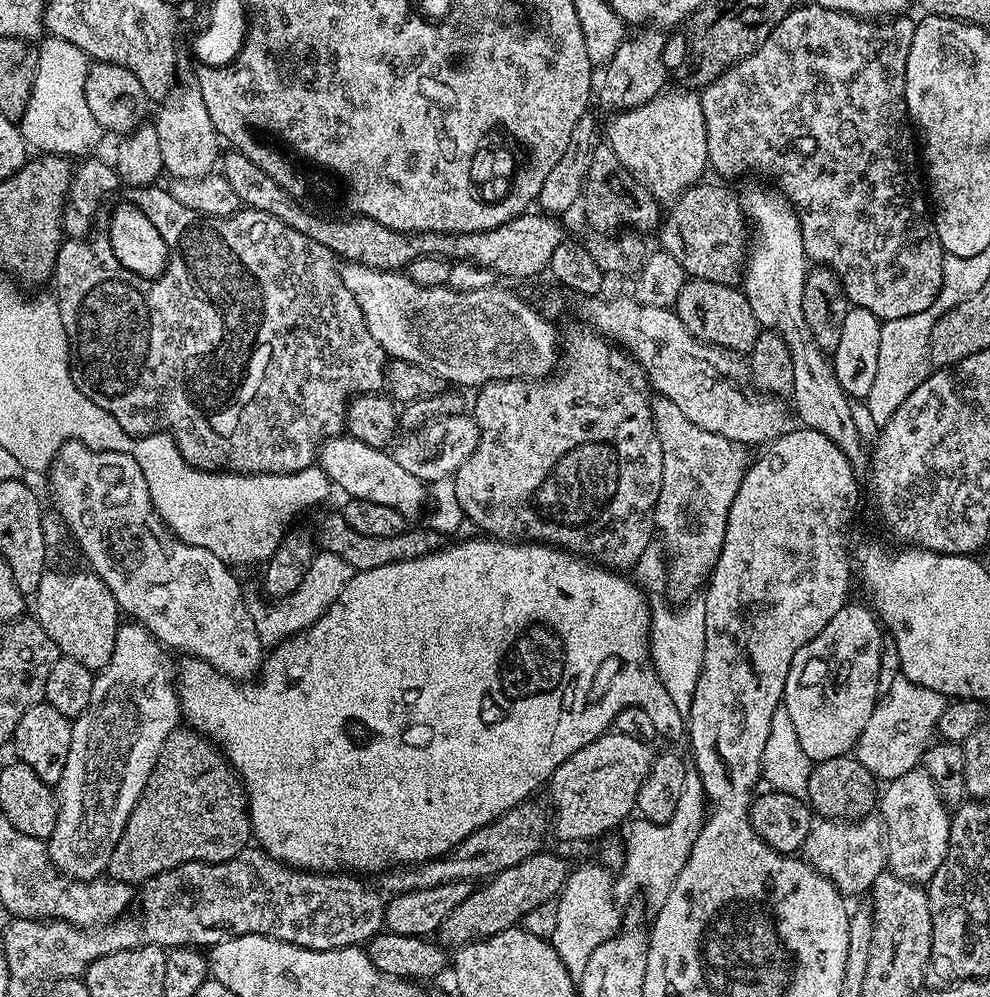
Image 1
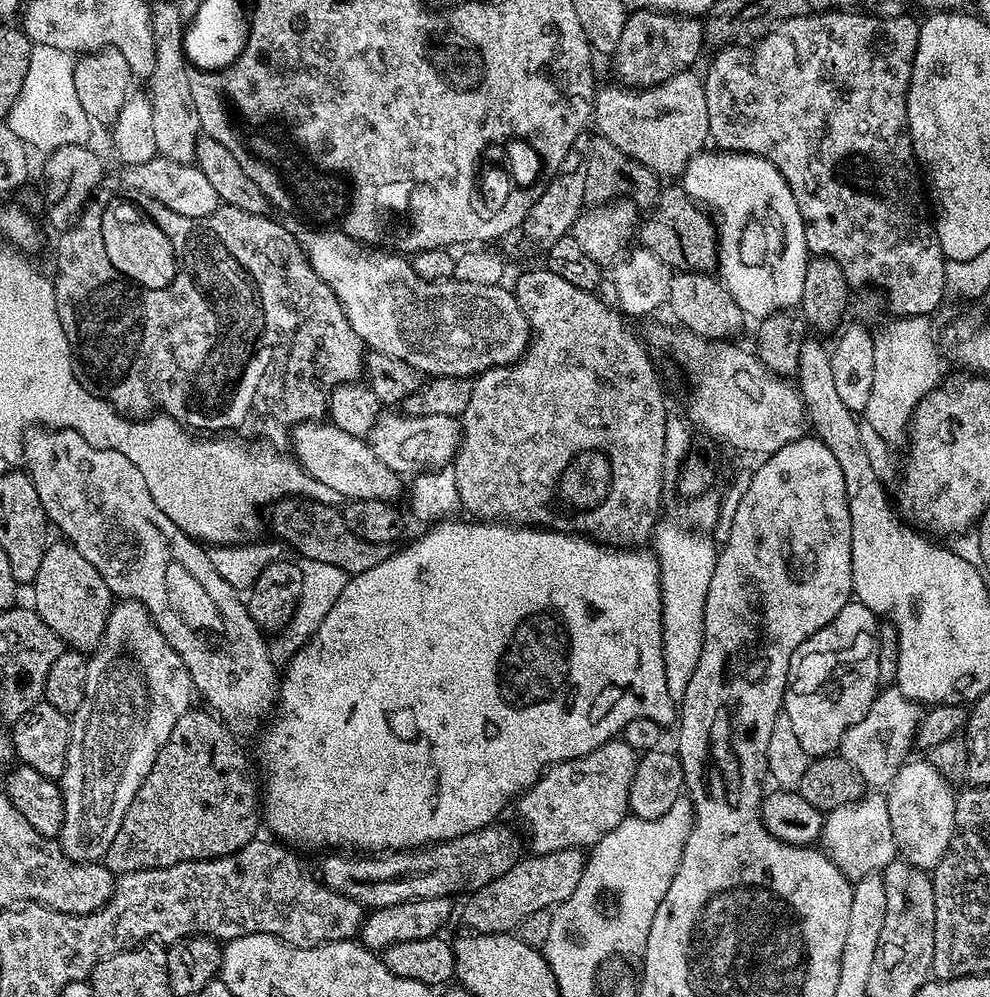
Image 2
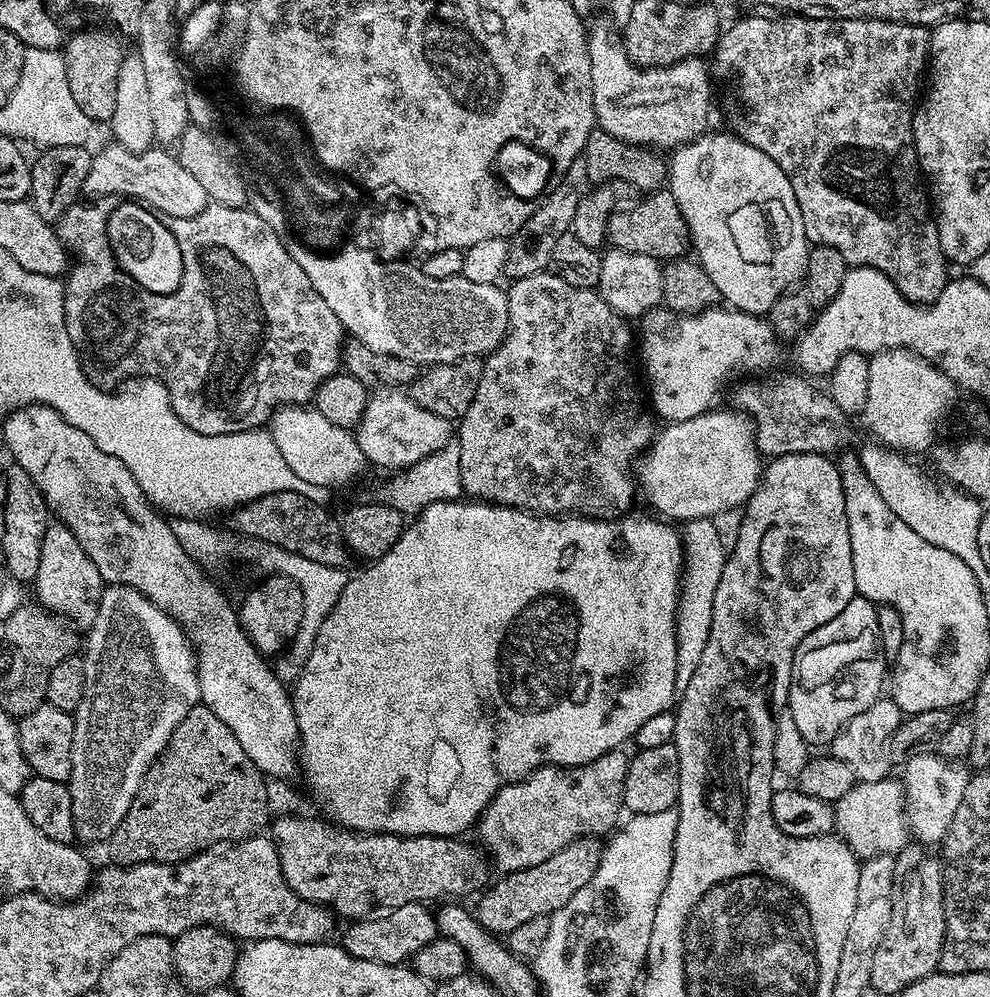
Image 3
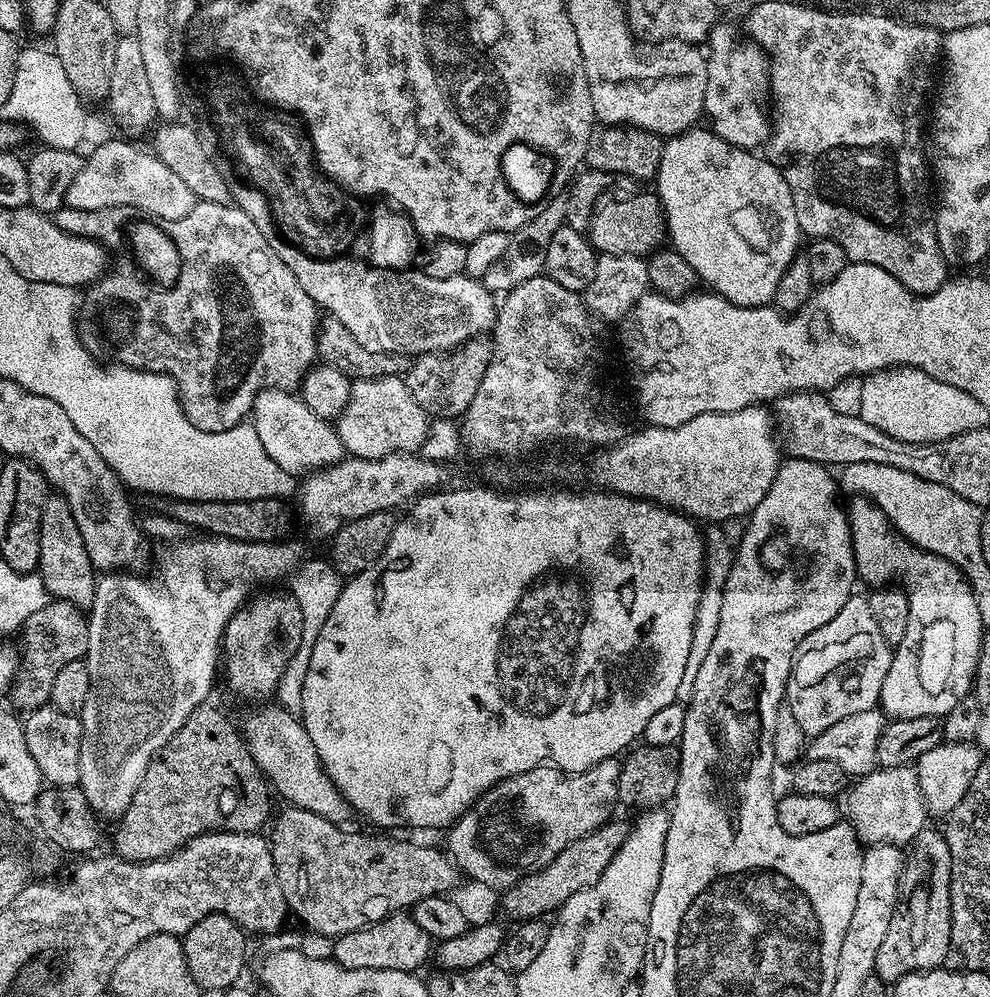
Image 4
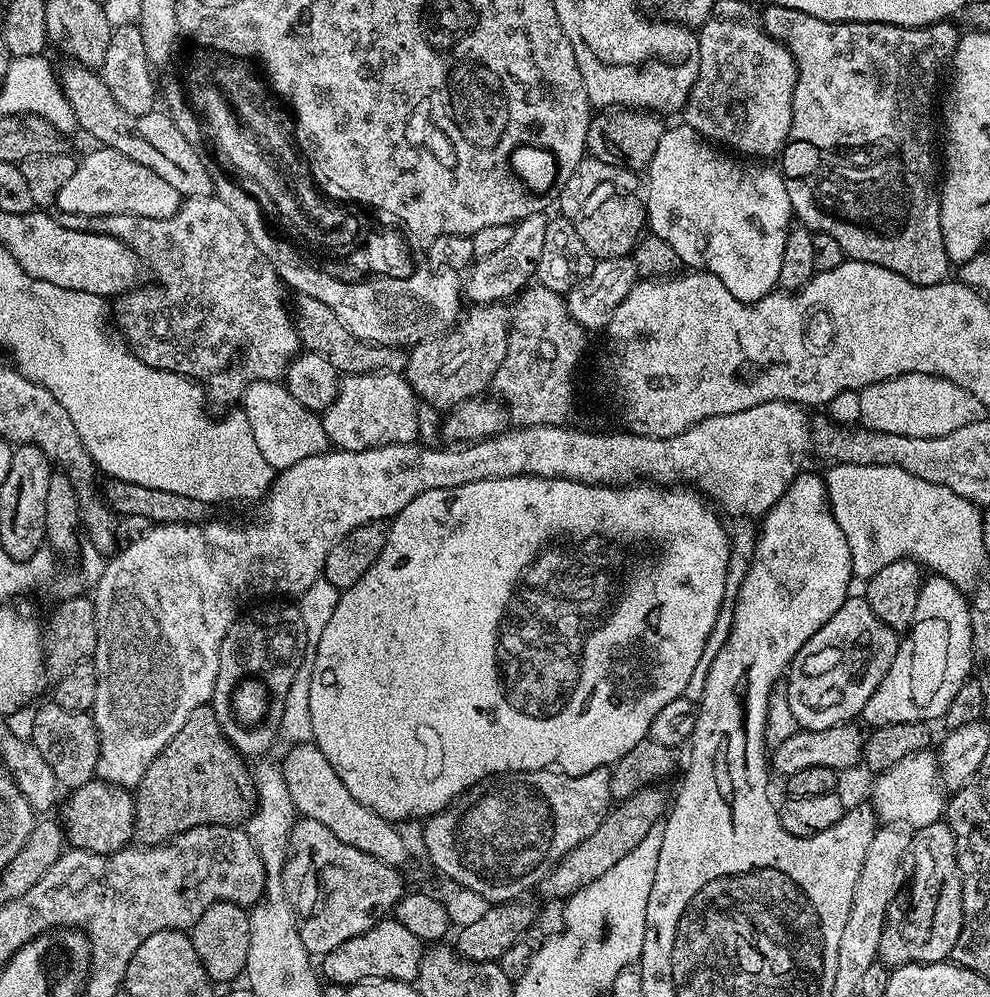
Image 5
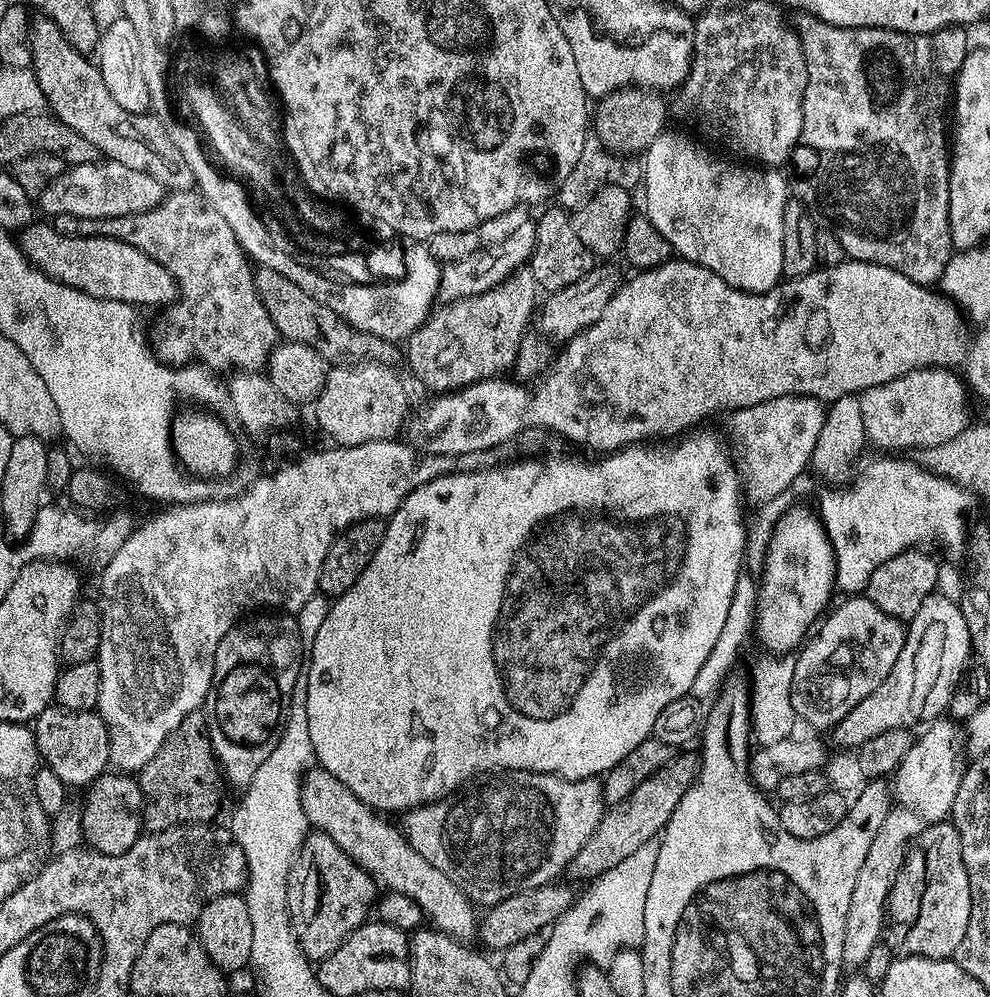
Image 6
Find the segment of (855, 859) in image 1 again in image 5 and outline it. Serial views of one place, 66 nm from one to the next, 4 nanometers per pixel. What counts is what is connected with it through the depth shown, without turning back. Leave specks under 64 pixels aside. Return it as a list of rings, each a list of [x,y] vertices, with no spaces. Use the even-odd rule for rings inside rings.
[[[924,749],[900,759],[890,770],[879,773],[873,779],[870,806],[881,823],[888,826],[899,824],[915,830],[935,824],[943,817],[946,798],[942,794],[937,755]]]

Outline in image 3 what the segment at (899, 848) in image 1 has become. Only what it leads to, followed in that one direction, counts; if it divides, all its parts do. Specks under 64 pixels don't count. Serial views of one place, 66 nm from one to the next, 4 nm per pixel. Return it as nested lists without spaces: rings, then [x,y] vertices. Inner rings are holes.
[[[931,752],[910,758],[903,765],[904,814],[913,841],[925,846],[936,846],[950,830],[950,822],[954,822],[954,814],[962,803],[962,794],[966,794],[970,779],[969,769],[960,767],[964,766],[949,762],[943,756]]]

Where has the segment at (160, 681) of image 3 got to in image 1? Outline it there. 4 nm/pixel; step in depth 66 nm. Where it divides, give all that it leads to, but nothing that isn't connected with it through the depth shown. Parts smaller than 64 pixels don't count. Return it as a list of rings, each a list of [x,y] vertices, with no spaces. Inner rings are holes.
[[[121,623],[110,662],[92,677],[90,706],[72,720],[70,754],[58,785],[54,834],[46,842],[48,856],[63,875],[97,879],[122,838],[126,818],[134,810],[162,746],[182,720],[174,660],[142,624]]]

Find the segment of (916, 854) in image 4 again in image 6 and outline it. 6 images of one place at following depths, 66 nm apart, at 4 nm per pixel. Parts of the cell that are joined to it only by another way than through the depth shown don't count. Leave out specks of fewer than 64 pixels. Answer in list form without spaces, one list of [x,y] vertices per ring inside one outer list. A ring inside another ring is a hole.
[[[947,819],[929,823],[918,837],[918,845],[924,851],[924,889],[920,892],[920,909],[908,933],[904,936],[903,951],[910,956],[925,956],[935,960],[955,957],[958,942],[966,938],[966,926],[970,926],[970,878],[966,874],[966,862],[962,862],[962,842],[958,830]]]

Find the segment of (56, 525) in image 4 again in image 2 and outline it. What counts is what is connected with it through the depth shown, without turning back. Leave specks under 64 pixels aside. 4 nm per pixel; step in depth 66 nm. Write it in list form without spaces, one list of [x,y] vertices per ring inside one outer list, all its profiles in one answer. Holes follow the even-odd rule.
[[[49,543],[42,554],[38,578],[34,578],[30,585],[31,603],[42,622],[46,622],[46,626],[50,626],[71,651],[91,654],[102,642],[114,597],[102,574],[98,574],[98,570],[94,570],[72,544],[59,543]]]

